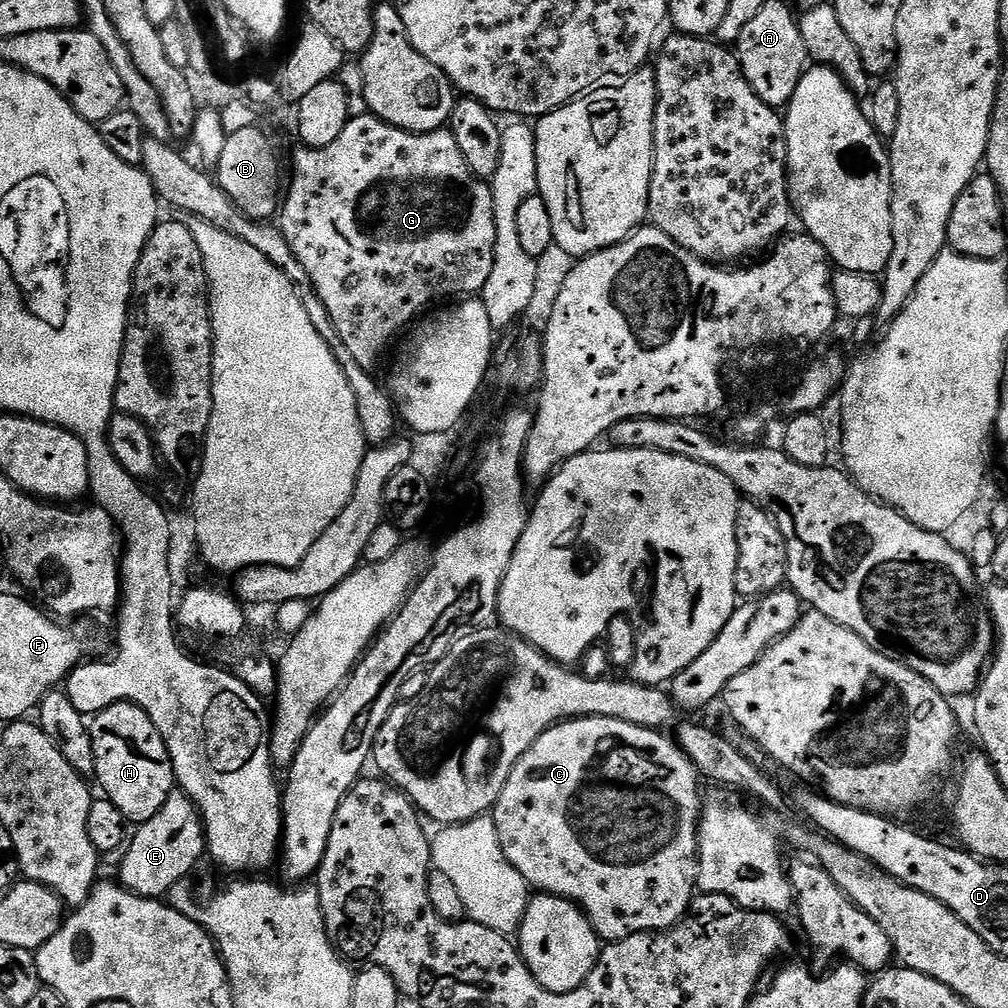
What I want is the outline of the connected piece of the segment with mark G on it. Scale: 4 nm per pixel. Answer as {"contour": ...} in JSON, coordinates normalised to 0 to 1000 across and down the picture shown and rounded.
{"contour":[[[370,113],[348,116],[344,125],[339,129],[339,133],[335,133],[335,137],[331,141],[327,141],[327,145],[318,147],[298,145],[298,148],[291,153],[290,180],[287,183],[285,180],[284,183],[284,197],[276,210],[276,225],[278,231],[284,236],[284,240],[288,240],[288,248],[292,248],[292,256],[296,256],[296,260],[300,260],[300,268],[304,268],[306,281],[312,284],[313,294],[319,300],[319,304],[323,304],[323,308],[327,312],[327,319],[331,319],[331,327],[335,331],[339,343],[343,343],[347,355],[351,355],[351,359],[355,359],[355,363],[366,367],[373,367],[377,356],[381,353],[381,348],[388,343],[389,336],[401,324],[404,326],[414,314],[428,307],[425,305],[428,304],[429,298],[440,298],[443,294],[471,295],[473,292],[479,291],[482,276],[486,276],[486,268],[490,268],[490,196],[488,188],[481,180],[468,172],[462,157],[458,157],[458,149],[454,149],[454,141],[450,141],[447,130],[404,131],[384,123]]]}

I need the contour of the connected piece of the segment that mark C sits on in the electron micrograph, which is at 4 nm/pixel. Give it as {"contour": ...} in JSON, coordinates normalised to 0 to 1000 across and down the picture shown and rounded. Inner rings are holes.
{"contour":[[[581,710],[569,714],[562,714],[543,722],[535,732],[514,752],[510,764],[506,764],[506,772],[502,772],[502,780],[498,780],[498,788],[494,788],[494,796],[486,807],[490,819],[494,823],[494,835],[498,839],[498,847],[518,867],[518,871],[533,886],[545,889],[559,889],[567,894],[576,905],[583,910],[587,921],[596,934],[606,935],[625,931],[625,927],[634,925],[658,925],[668,918],[674,917],[683,908],[683,901],[691,888],[690,867],[692,864],[692,826],[694,824],[694,776],[696,769],[688,756],[677,743],[670,733],[659,731],[655,724],[647,724],[643,730],[643,750],[626,742],[623,738],[615,738],[611,730],[607,730],[609,715],[600,710]]]}

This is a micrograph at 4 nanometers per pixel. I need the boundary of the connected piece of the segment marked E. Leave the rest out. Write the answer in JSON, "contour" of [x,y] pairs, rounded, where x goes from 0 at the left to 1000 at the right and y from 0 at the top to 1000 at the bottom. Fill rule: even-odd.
{"contour":[[[178,784],[171,785],[165,792],[161,804],[157,804],[157,808],[153,808],[153,812],[149,812],[143,817],[138,818],[134,824],[135,830],[132,831],[131,829],[122,842],[123,854],[119,857],[117,873],[122,880],[129,882],[138,889],[166,890],[169,879],[173,879],[173,875],[191,868],[190,860],[197,855],[198,848],[201,850],[204,845],[202,815],[198,812],[198,806],[194,803],[194,799],[188,794],[187,789]]]}

